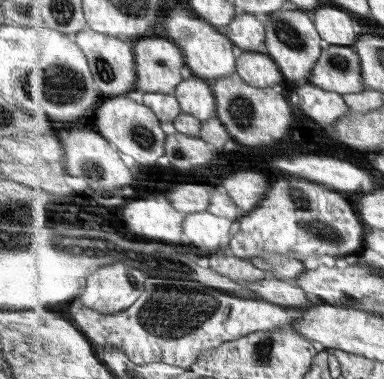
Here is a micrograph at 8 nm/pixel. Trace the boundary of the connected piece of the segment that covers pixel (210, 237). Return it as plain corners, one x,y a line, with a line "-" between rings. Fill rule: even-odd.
208,211
191,213
186,215
183,221
183,244
193,244
193,246
207,246
207,248
217,248
221,246
221,240
229,232
231,221
227,218
216,219

